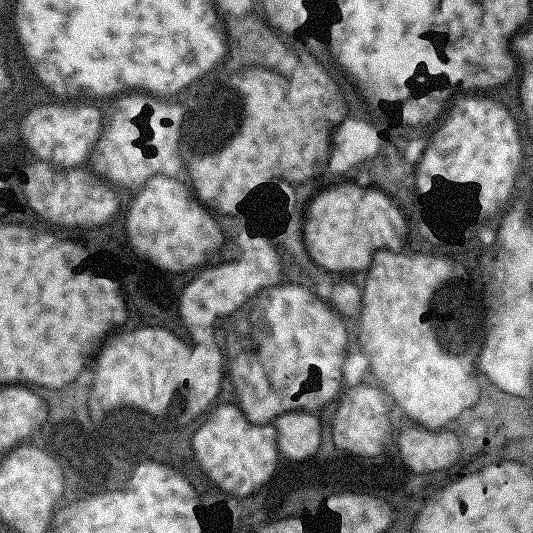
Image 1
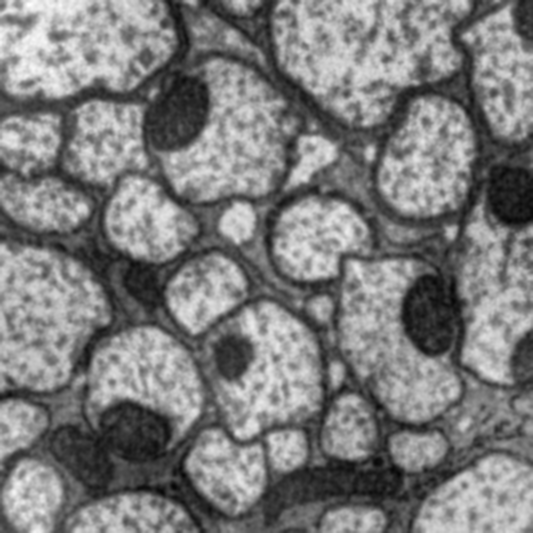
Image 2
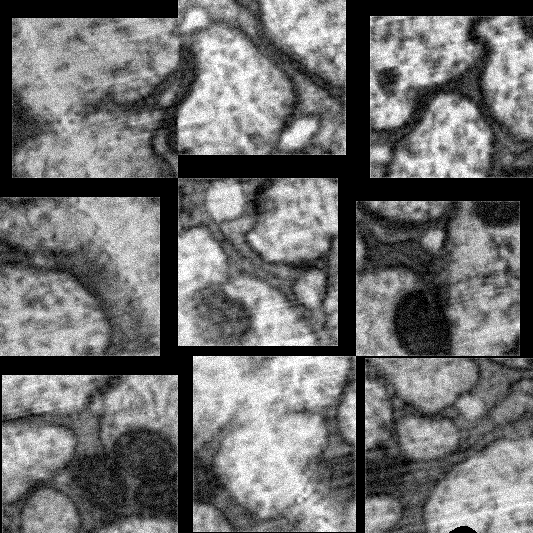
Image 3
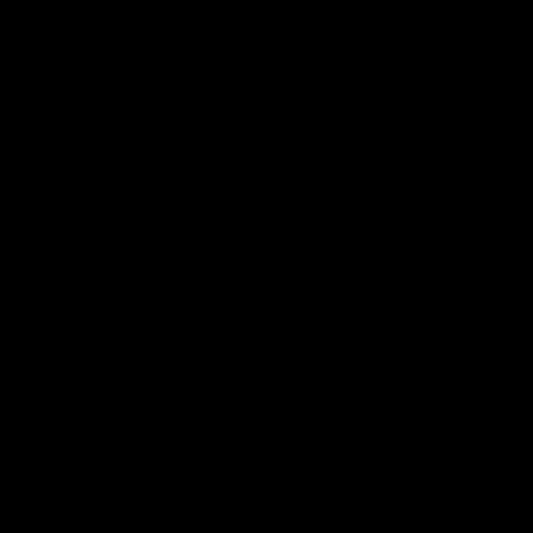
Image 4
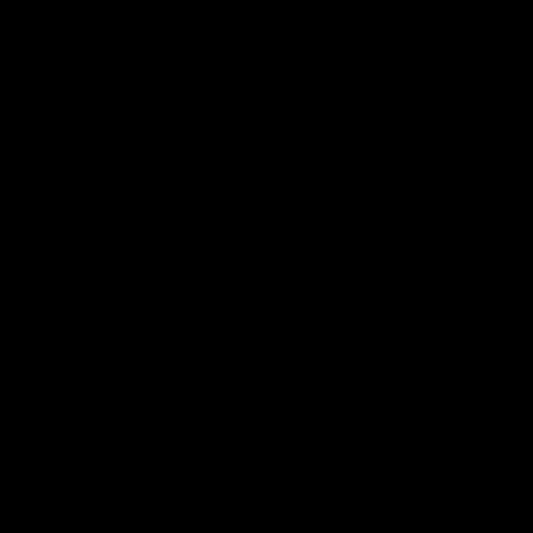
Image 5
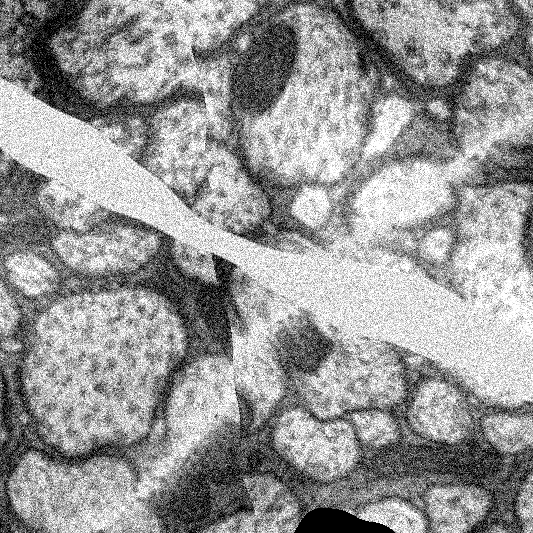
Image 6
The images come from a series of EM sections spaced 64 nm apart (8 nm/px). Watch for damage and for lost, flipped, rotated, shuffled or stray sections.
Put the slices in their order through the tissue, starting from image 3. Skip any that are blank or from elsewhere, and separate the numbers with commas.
3, 6, 2, 1

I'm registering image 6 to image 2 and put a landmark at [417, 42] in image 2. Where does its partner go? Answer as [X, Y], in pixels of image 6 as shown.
[472, 7]

